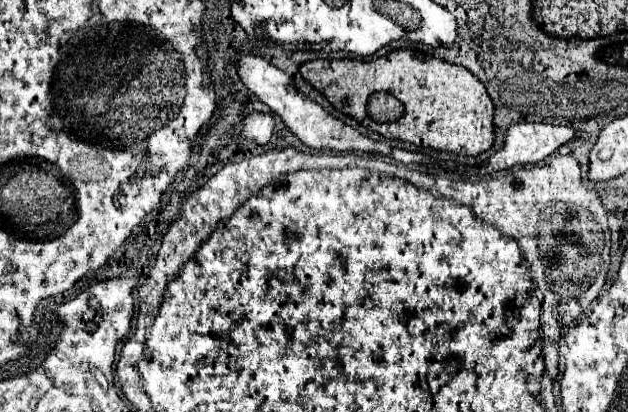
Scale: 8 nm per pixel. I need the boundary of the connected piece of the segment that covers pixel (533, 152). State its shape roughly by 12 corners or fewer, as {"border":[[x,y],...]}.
{"border":[[517,122],[503,170],[545,160],[575,136],[569,126]]}

